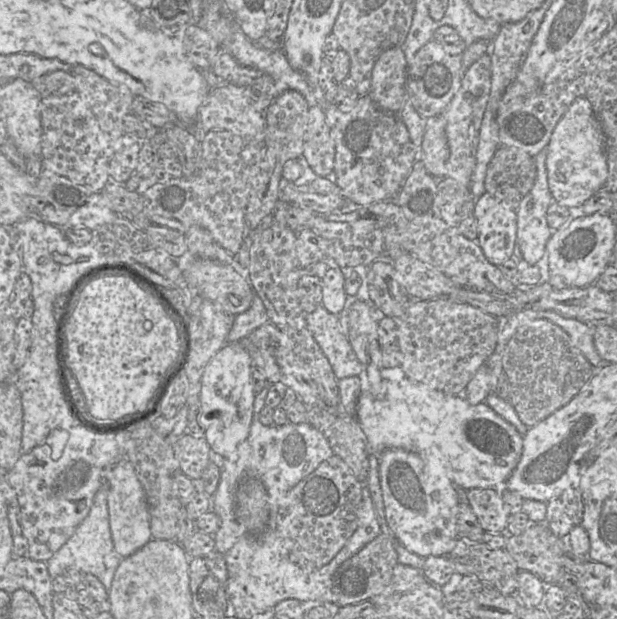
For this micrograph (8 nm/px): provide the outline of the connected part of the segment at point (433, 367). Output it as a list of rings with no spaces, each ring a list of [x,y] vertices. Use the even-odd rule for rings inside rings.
[[[454,297],[430,300],[410,299],[398,322],[398,343],[402,352],[401,367],[406,377],[436,390],[452,395],[463,395],[469,381],[493,354],[500,331],[500,318]]]

